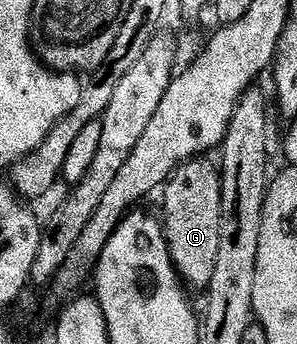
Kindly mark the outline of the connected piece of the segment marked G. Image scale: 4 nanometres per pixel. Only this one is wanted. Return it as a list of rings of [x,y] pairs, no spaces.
[[[209,158],[189,160],[175,169],[164,185],[164,192],[163,227],[173,265],[190,289],[208,289],[215,274],[221,237],[221,173],[218,165],[214,161],[212,164]]]

